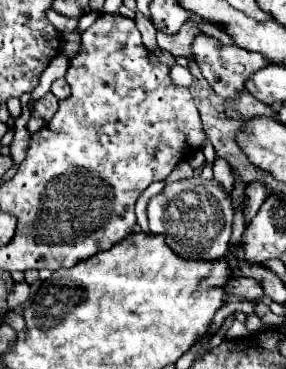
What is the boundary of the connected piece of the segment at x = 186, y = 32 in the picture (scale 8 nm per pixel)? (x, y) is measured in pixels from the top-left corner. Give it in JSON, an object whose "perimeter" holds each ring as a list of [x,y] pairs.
{"perimeter":[[[186,22],[184,28],[176,36],[164,36],[164,32],[158,34],[158,46],[162,50],[168,50],[172,56],[184,56],[192,60],[192,32],[200,32],[200,28],[194,22]]]}

